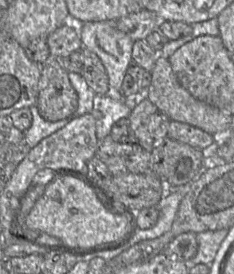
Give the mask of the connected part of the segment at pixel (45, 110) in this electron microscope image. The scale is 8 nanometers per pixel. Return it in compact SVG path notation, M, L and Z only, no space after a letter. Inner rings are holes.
M50 57L41 65L37 108L41 117L57 122L75 113L78 96L59 58Z

